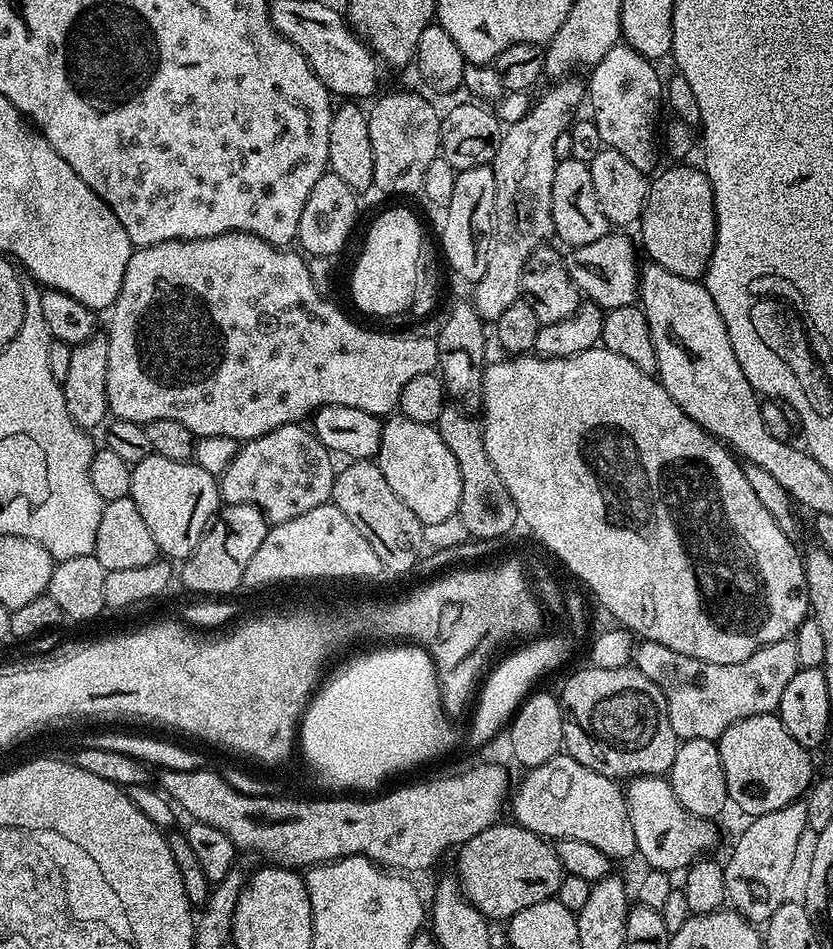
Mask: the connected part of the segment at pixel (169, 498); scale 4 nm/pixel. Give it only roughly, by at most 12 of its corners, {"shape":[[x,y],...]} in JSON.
{"shape":[[155,454],[130,490],[157,549],[187,560],[222,504],[217,477]]}

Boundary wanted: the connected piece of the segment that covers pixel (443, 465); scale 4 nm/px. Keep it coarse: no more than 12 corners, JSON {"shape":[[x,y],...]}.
{"shape":[[392,414],[380,465],[423,525],[457,515],[462,474],[436,425]]}

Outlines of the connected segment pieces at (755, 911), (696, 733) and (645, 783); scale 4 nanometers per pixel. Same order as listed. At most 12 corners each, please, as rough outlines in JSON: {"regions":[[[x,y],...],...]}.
{"regions":[[[803,799],[747,821],[726,900],[760,926],[789,899]],[[792,638],[733,664],[653,640],[634,667],[681,741],[775,713],[801,669]],[[664,776],[624,788],[639,859],[679,873],[716,844]]]}

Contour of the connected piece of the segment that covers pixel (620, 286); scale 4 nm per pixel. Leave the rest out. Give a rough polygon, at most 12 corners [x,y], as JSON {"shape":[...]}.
{"shape":[[624,236],[567,249],[581,297],[605,310],[637,303],[638,248]]}

